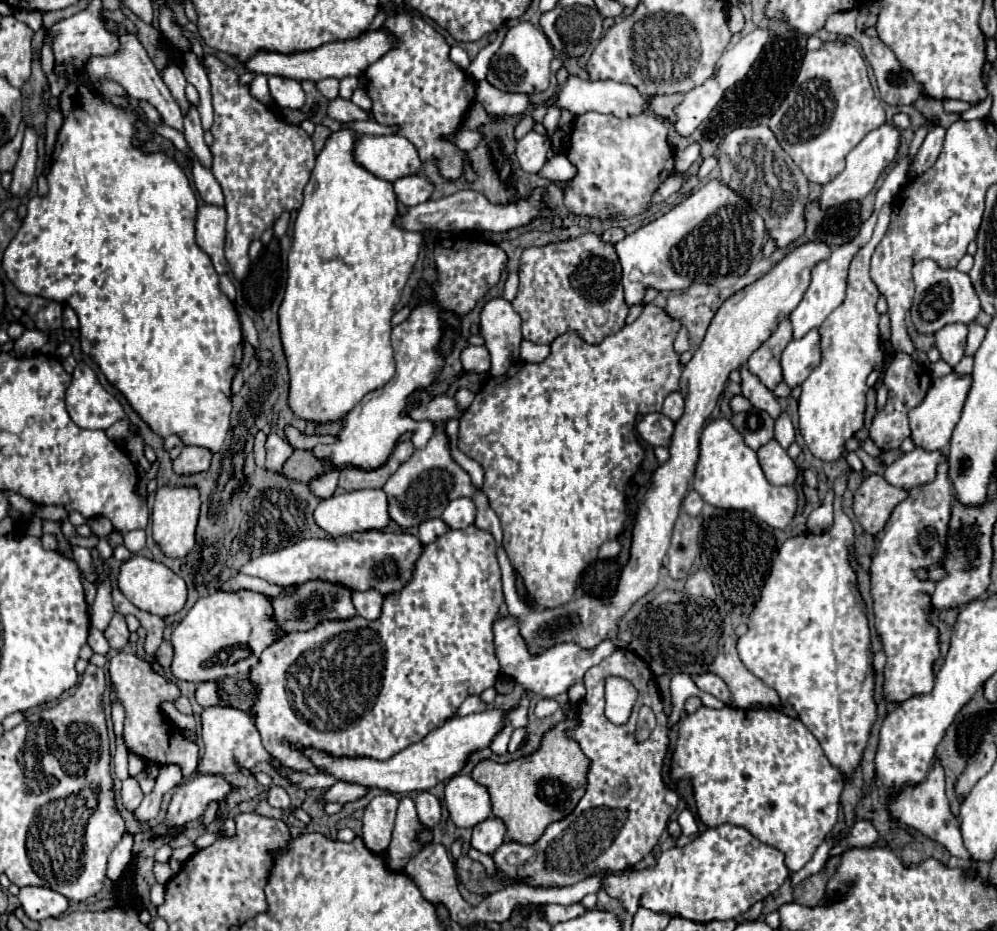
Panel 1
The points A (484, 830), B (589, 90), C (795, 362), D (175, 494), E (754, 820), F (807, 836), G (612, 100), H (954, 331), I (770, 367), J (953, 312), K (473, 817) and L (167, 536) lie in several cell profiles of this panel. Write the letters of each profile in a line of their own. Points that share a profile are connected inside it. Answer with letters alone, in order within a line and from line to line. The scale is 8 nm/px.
A
B G
C
D L
E F
H
I
J
K

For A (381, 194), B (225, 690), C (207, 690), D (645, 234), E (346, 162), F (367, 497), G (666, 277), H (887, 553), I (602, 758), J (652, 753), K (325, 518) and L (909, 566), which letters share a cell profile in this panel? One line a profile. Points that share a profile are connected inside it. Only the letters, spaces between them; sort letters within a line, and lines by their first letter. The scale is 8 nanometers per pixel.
A E
B
C
D G
F K
H L
I J

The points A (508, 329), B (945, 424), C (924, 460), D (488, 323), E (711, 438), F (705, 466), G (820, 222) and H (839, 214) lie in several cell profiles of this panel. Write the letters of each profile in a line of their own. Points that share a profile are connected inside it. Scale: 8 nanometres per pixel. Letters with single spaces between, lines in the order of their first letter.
A D
B
C
E F
G H

